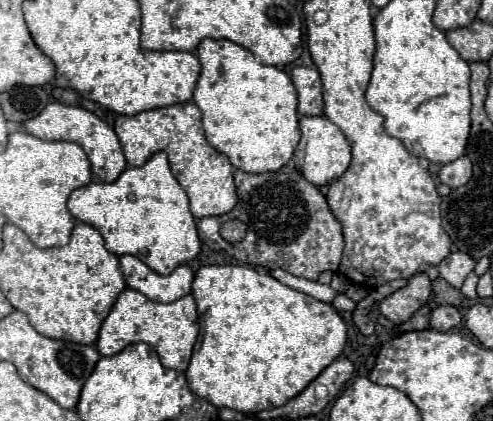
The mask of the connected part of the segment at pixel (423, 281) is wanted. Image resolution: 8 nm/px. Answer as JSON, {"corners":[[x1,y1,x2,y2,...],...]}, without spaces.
{"corners":[[417,273,407,281,403,289,397,289,389,297,385,297,379,309,389,321,399,325,407,321,421,305,425,305,429,297,431,297,431,281,427,273]]}

